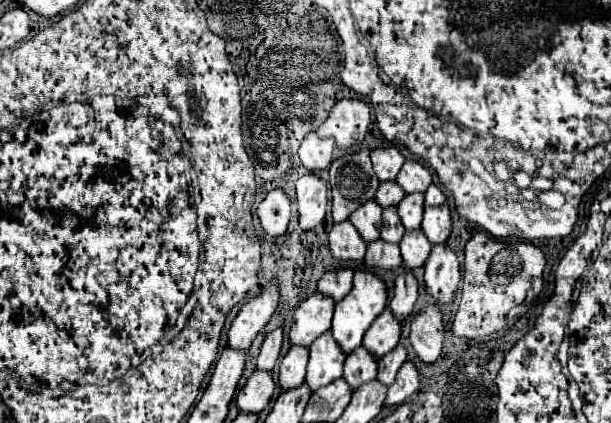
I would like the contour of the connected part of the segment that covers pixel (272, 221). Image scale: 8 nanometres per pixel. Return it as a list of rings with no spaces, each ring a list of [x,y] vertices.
[[[274,189],[266,195],[266,199],[256,209],[260,225],[266,235],[280,237],[288,229],[288,221],[292,215],[290,201],[282,189]]]

